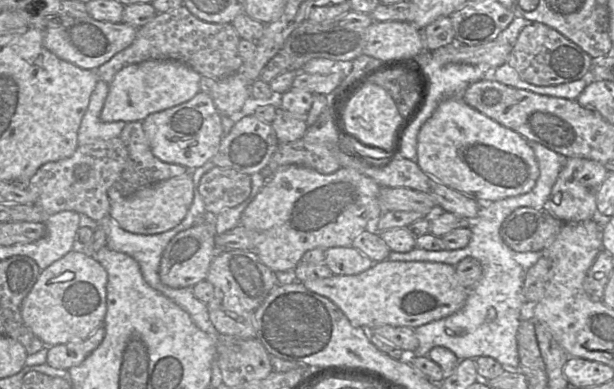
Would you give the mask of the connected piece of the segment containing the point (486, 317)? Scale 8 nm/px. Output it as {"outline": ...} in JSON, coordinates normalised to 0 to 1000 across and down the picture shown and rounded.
{"outline":[[[863,362],[878,429],[878,455],[860,496],[826,506],[816,514],[782,524],[779,553],[765,568],[769,594],[762,630],[746,643],[697,645],[674,638],[666,648],[637,645],[635,671],[689,671],[713,674],[743,684],[752,666],[770,661],[785,684],[783,717],[765,746],[756,787],[744,802],[674,846],[682,887],[663,915],[695,915],[699,902],[720,889],[736,902],[748,925],[801,918],[809,925],[821,954],[847,956],[847,925],[842,900],[842,846],[849,820],[858,812],[858,789],[852,761],[853,702],[863,663],[847,658],[831,640],[814,607],[814,586],[821,566],[840,537],[860,532],[884,537],[896,504],[909,450],[919,429],[923,404],[884,373]]]}

